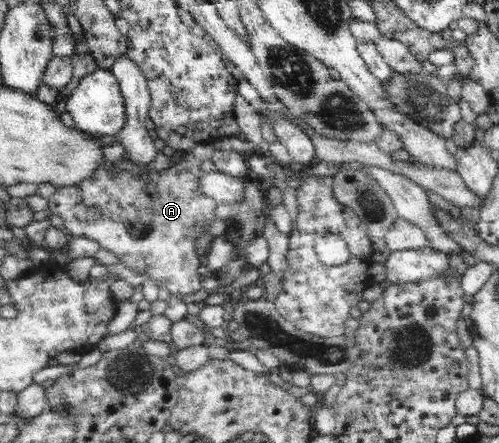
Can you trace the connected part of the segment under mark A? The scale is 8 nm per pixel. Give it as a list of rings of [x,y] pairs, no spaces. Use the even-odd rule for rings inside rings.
[[[187,151],[186,155],[184,155],[184,159],[182,159],[175,170],[162,170],[159,173],[154,173],[151,176],[143,176],[142,178],[133,177],[132,173],[127,171],[117,171],[116,175],[111,176],[109,173],[110,167],[101,166],[95,169],[92,176],[88,176],[87,179],[84,179],[81,183],[58,188],[56,193],[54,193],[49,200],[49,210],[63,221],[66,233],[68,233],[70,237],[85,237],[94,240],[99,244],[101,249],[106,249],[114,253],[117,257],[120,257],[122,263],[128,265],[130,269],[140,271],[140,273],[142,273],[142,271],[150,271],[150,273],[146,273],[146,275],[150,275],[150,277],[156,281],[158,287],[168,289],[171,294],[177,296],[190,295],[190,293],[196,293],[196,291],[201,289],[200,274],[198,274],[198,268],[201,267],[201,265],[200,257],[195,249],[196,241],[206,233],[206,229],[210,227],[210,223],[215,220],[214,209],[217,209],[219,206],[216,201],[205,197],[201,191],[199,184],[205,175],[204,171],[202,171],[202,164],[202,161],[199,161],[190,151]]]

